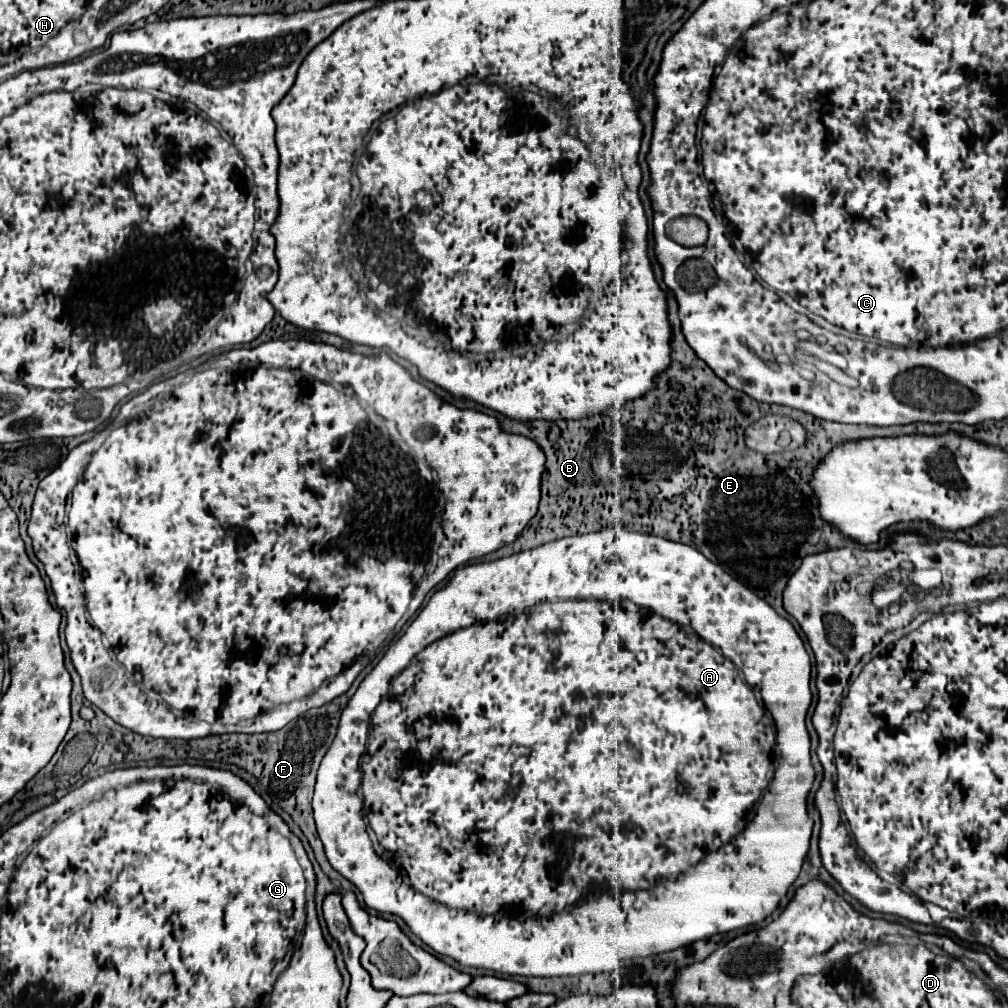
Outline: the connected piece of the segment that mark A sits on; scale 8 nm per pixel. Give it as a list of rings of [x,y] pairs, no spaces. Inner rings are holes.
[[[605,528],[605,530],[599,530],[599,532],[591,532],[591,534],[581,534],[581,536],[569,536],[569,538],[561,538],[561,540],[555,540],[555,542],[549,542],[549,544],[543,544],[543,546],[537,546],[537,548],[533,548],[533,550],[525,550],[525,552],[519,552],[519,554],[513,554],[513,556],[509,556],[509,558],[501,558],[501,560],[495,560],[495,562],[483,562],[483,564],[471,564],[471,566],[465,566],[465,568],[459,568],[459,570],[457,570],[457,572],[455,572],[455,574],[453,574],[453,578],[451,578],[451,580],[449,580],[449,584],[447,584],[447,586],[443,586],[443,588],[441,588],[441,590],[437,590],[437,592],[435,592],[435,594],[433,594],[433,596],[431,596],[431,598],[429,598],[429,602],[427,602],[427,606],[425,606],[425,608],[423,608],[423,610],[421,610],[421,612],[419,612],[419,616],[417,616],[417,618],[415,618],[415,620],[413,620],[413,622],[411,622],[411,626],[409,626],[409,628],[407,628],[407,632],[405,632],[405,634],[403,634],[403,636],[401,636],[401,638],[399,638],[399,640],[397,640],[397,642],[395,642],[395,644],[393,644],[393,646],[391,646],[391,648],[389,648],[389,650],[387,650],[387,652],[385,652],[385,656],[383,656],[383,658],[381,658],[381,660],[379,660],[379,664],[377,664],[377,666],[375,666],[375,668],[373,668],[373,670],[371,670],[371,672],[369,672],[369,674],[367,674],[367,676],[365,676],[365,680],[363,680],[363,682],[361,682],[361,684],[359,684],[359,688],[357,688],[357,692],[355,692],[355,694],[353,694],[353,698],[351,698],[351,700],[349,700],[349,704],[347,704],[347,706],[345,706],[345,710],[343,710],[343,714],[341,714],[341,720],[339,720],[339,728],[337,728],[337,736],[335,736],[335,740],[333,740],[333,744],[331,744],[331,748],[329,748],[329,750],[327,750],[327,754],[325,754],[325,756],[323,756],[323,762],[321,762],[321,766],[319,766],[319,774],[317,774],[317,784],[315,784],[315,796],[313,796],[313,812],[315,812],[315,822],[317,822],[317,832],[319,832],[319,838],[321,838],[321,842],[323,842],[323,846],[325,846],[325,854],[327,854],[327,860],[329,860],[329,862],[331,862],[331,866],[333,866],[333,868],[335,868],[335,870],[337,870],[337,872],[339,872],[339,874],[343,874],[343,876],[345,876],[345,878],[347,878],[347,880],[349,880],[349,882],[353,882],[353,884],[355,884],[355,886],[357,886],[357,888],[359,888],[359,890],[361,890],[361,894],[363,894],[363,900],[365,900],[365,904],[367,904],[367,906],[369,906],[369,908],[373,908],[373,910],[377,910],[377,912],[383,912],[383,914],[393,914],[393,916],[399,916],[399,918],[403,918],[403,920],[405,920],[405,924],[407,924],[407,926],[409,926],[409,928],[411,928],[411,932],[413,932],[413,934],[415,934],[415,936],[419,936],[419,938],[421,938],[421,940],[423,940],[423,942],[425,942],[425,944],[427,944],[427,946],[431,946],[431,948],[433,948],[433,950],[435,950],[435,952],[439,952],[439,954],[443,954],[443,956],[449,956],[449,958],[453,958],[453,960],[457,960],[457,962],[459,962],[459,964],[463,964],[463,966],[473,966],[473,968],[485,968],[485,970],[493,970],[493,972],[501,972],[501,974],[509,974],[509,976],[575,976],[575,974],[587,974],[587,972],[613,972],[613,970],[617,970],[617,968],[619,968],[619,964],[621,964],[621,962],[623,962],[623,960],[629,960],[629,958],[639,958],[639,956],[653,956],[653,954],[661,954],[661,952],[669,952],[669,950],[675,950],[675,948],[681,948],[681,946],[687,946],[687,944],[693,944],[693,942],[697,942],[697,940],[705,940],[705,938],[711,938],[711,936],[715,936],[715,934],[723,934],[723,932],[731,932],[731,930],[737,930],[737,928],[745,928],[745,926],[751,926],[751,924],[759,924],[759,922],[763,922],[763,920],[765,920],[765,918],[769,918],[769,916],[771,916],[771,914],[773,914],[773,912],[775,912],[775,910],[777,910],[777,906],[779,906],[779,902],[781,902],[781,898],[783,898],[783,896],[785,896],[785,894],[787,894],[787,890],[789,890],[789,886],[791,886],[791,884],[793,884],[793,882],[795,882],[795,880],[797,880],[797,876],[799,876],[799,872],[801,872],[801,866],[803,866],[803,860],[805,860],[805,856],[807,856],[807,852],[809,852],[809,840],[811,840],[811,834],[813,834],[813,820],[811,820],[811,818],[809,818],[809,812],[807,812],[807,796],[809,796],[809,792],[811,792],[811,786],[813,786],[813,780],[815,780],[815,770],[813,770],[813,764],[811,764],[811,738],[809,738],[809,732],[807,732],[807,728],[805,728],[805,716],[807,716],[807,710],[809,710],[809,704],[811,704],[811,690],[809,690],[809,678],[811,678],[811,676],[809,676],[809,674],[811,674],[811,660],[809,660],[809,654],[807,654],[807,650],[805,650],[805,646],[803,646],[803,640],[801,640],[801,638],[799,638],[799,634],[797,634],[797,632],[795,632],[795,628],[793,628],[793,624],[791,624],[791,622],[789,622],[789,620],[785,620],[785,618],[781,618],[781,616],[779,616],[779,614],[777,614],[777,612],[775,612],[775,610],[773,610],[773,608],[771,608],[771,606],[769,606],[769,604],[767,604],[767,602],[765,602],[765,600],[761,600],[761,598],[759,598],[759,596],[757,596],[757,594],[753,594],[753,592],[751,592],[751,590],[749,590],[749,588],[745,588],[745,584],[741,584],[741,582],[739,582],[739,580],[735,580],[735,578],[733,578],[733,576],[731,576],[731,574],[727,574],[727,572],[725,572],[725,570],[723,570],[723,568],[721,568],[721,566],[717,566],[717,564],[713,564],[713,562],[711,562],[711,560],[707,560],[707,558],[705,558],[705,556],[703,556],[703,554],[701,554],[701,552],[699,552],[699,550],[697,550],[697,548],[693,548],[693,546],[687,546],[687,544],[679,544],[679,542],[671,542],[671,540],[665,540],[665,538],[657,538],[657,536],[651,536],[651,534],[639,534],[639,532],[627,532],[627,530],[623,530],[623,528]],[[685,618],[689,618],[689,626],[691,626],[691,628],[693,628],[693,630],[695,630],[695,632],[689,632],[689,628],[681,628],[681,626],[685,626]],[[741,672],[747,672],[747,684],[745,684],[745,678],[743,678],[743,676],[741,676]],[[749,686],[751,686],[751,688],[759,688],[759,692],[761,692],[761,698],[763,698],[763,706],[765,706],[765,708],[767,708],[767,710],[769,710],[769,712],[771,712],[771,716],[773,716],[773,720],[771,720],[771,716],[769,716],[769,712],[765,712],[765,708],[763,708],[763,706],[761,706],[761,704],[759,704],[759,702],[757,702],[757,698],[755,698],[755,694],[753,694],[753,690],[751,690],[751,688],[749,688]],[[763,790],[765,790],[765,794],[763,794],[763,798],[761,798],[761,804],[759,804],[759,806],[757,806],[757,814],[755,814],[755,818],[753,818],[753,820],[751,820],[751,822],[749,822],[749,824],[747,824],[747,828],[745,828],[745,816],[747,816],[747,814],[749,814],[749,812],[751,812],[751,810],[753,810],[753,806],[755,806],[755,802],[757,802],[757,800],[759,800],[759,796],[761,796],[761,792],[763,792]],[[361,802],[363,802],[363,812],[365,812],[365,818],[367,818],[367,824],[369,824],[369,826],[371,826],[371,828],[373,828],[373,832],[375,832],[375,834],[377,834],[377,838],[379,838],[379,844],[381,844],[381,848],[383,848],[383,854],[381,854],[381,856],[385,856],[385,858],[387,858],[387,860],[391,860],[391,862],[393,862],[393,866],[395,866],[395,868],[399,868],[399,870],[401,870],[401,872],[405,872],[405,876],[409,876],[409,878],[407,878],[407,880],[409,880],[409,884],[403,884],[403,880],[399,880],[399,870],[395,870],[395,868],[393,868],[393,866],[391,866],[391,864],[389,864],[389,862],[385,862],[385,860],[383,860],[383,858],[381,858],[381,856],[379,856],[379,854],[377,854],[377,852],[375,852],[375,848],[373,848],[373,844],[371,844],[371,840],[369,840],[369,834],[367,834],[367,824],[365,824],[365,820],[363,820],[363,816],[361,816]],[[673,874],[674,874],[674,880],[665,880],[665,882],[661,882],[661,884],[657,884],[657,886],[653,886],[653,884],[655,884],[655,882],[657,882],[657,880],[659,880],[659,878],[667,878],[667,876],[673,876]],[[615,882],[619,882],[619,884],[621,884],[621,886],[623,886],[623,888],[625,888],[625,890],[639,890],[639,891],[636,891],[636,892],[635,892],[635,891],[629,891],[629,892],[626,892],[626,891],[624,891],[624,892],[625,892],[625,893],[623,893],[623,892],[622,892],[622,893],[620,893],[620,894],[619,894],[619,896],[615,896],[615,894],[612,894],[612,893],[611,893],[611,892],[606,892],[606,893],[603,893],[603,894],[602,894],[602,895],[601,895],[601,896],[600,896],[600,897],[599,897],[599,898],[598,898],[598,899],[597,899],[597,900],[593,900],[593,898],[595,898],[595,896],[599,896],[599,890],[609,890],[609,886],[611,886],[611,884],[615,884]],[[451,908],[463,908],[463,910],[469,910],[469,912],[475,912],[475,914],[469,914],[469,912],[453,912],[453,910],[451,910]]]

